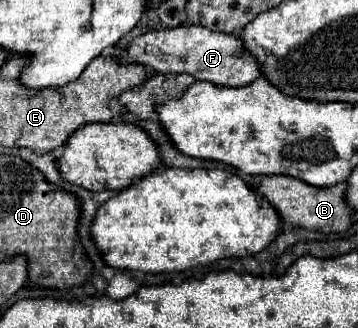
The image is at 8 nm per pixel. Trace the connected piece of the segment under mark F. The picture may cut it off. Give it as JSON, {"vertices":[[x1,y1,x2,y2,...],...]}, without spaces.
{"vertices":[[181,25,173,29,147,31,135,37,119,55,121,63,139,63,155,73,187,73,197,81,207,81,219,87,241,87,261,77,259,63,243,49,235,35,221,35,197,25]]}

